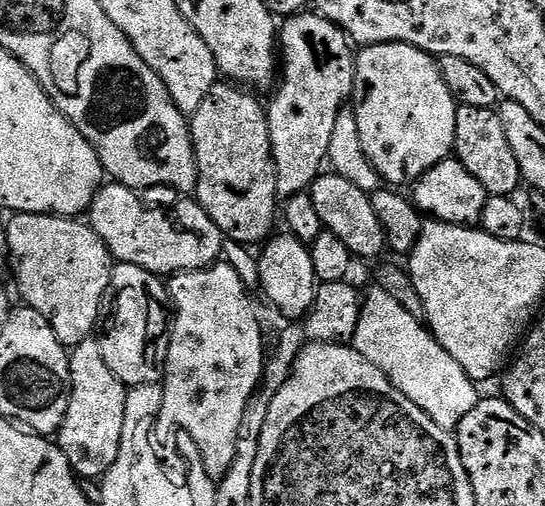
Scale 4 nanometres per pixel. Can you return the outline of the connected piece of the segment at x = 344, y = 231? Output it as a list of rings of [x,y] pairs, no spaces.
[[[322,173],[313,182],[311,194],[322,228],[331,232],[335,237],[339,237],[354,257],[358,260],[377,258],[380,260],[382,258],[380,255],[386,254],[387,244],[383,225],[379,225],[379,217],[375,217],[370,192],[359,189],[359,185],[351,185],[347,177]]]

